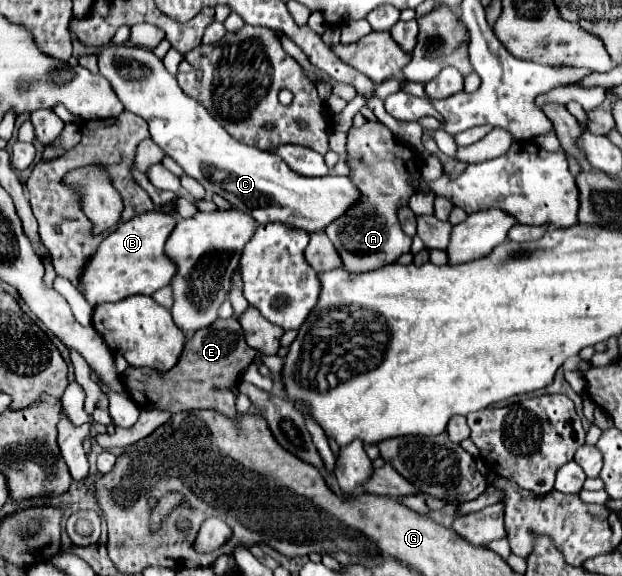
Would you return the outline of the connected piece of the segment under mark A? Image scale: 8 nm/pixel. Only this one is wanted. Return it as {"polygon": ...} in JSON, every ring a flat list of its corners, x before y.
{"polygon":[[367,121,363,127,351,127,347,137,347,153,351,167,351,181,361,189,361,201,347,209,333,225,327,225,325,233,337,249,343,267,351,273,363,273,379,269,387,263,397,261,403,253,411,249,411,237,403,233,397,219,399,207,407,205,407,199,417,193,409,181,419,175,419,155,415,155,407,145,395,141,395,135,379,123]]}

